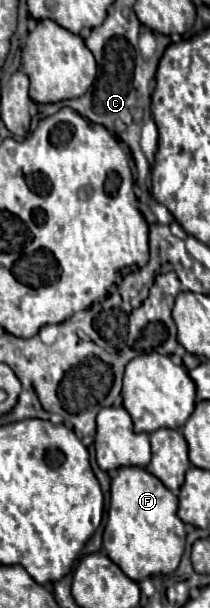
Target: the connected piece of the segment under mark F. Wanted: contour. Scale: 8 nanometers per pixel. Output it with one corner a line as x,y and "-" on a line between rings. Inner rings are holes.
121,467
111,479
109,517
103,531
103,549
121,571
141,581
151,575
173,573
185,547
185,525
177,517
177,497
147,469

